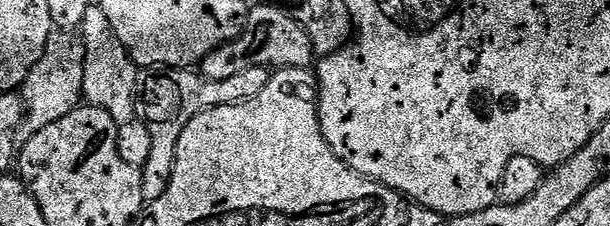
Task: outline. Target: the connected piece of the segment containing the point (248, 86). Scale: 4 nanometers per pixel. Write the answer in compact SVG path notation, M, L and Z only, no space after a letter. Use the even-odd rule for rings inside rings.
M261 66L241 70L241 74L233 74L233 78L224 80L209 80L191 68L142 69L135 87L135 114L141 122L145 122L145 126L149 126L149 134L153 134L153 147L149 150L149 162L145 162L141 169L144 201L150 202L161 198L161 194L165 194L165 190L169 190L181 130L185 130L185 126L189 122L193 122L193 118L197 118L197 114L217 106L240 104L257 98L261 94L261 90L265 90L265 86L269 86L272 75L271 68Z

